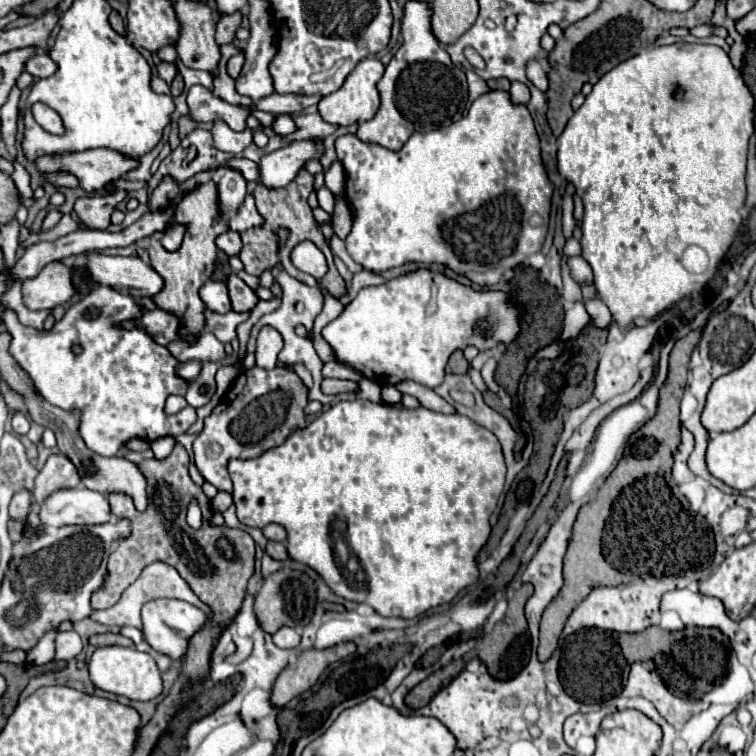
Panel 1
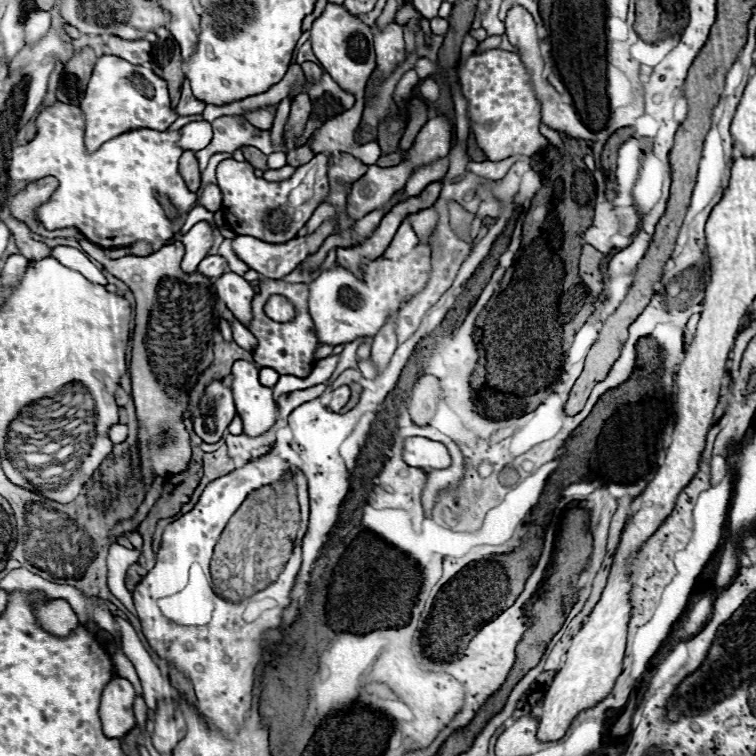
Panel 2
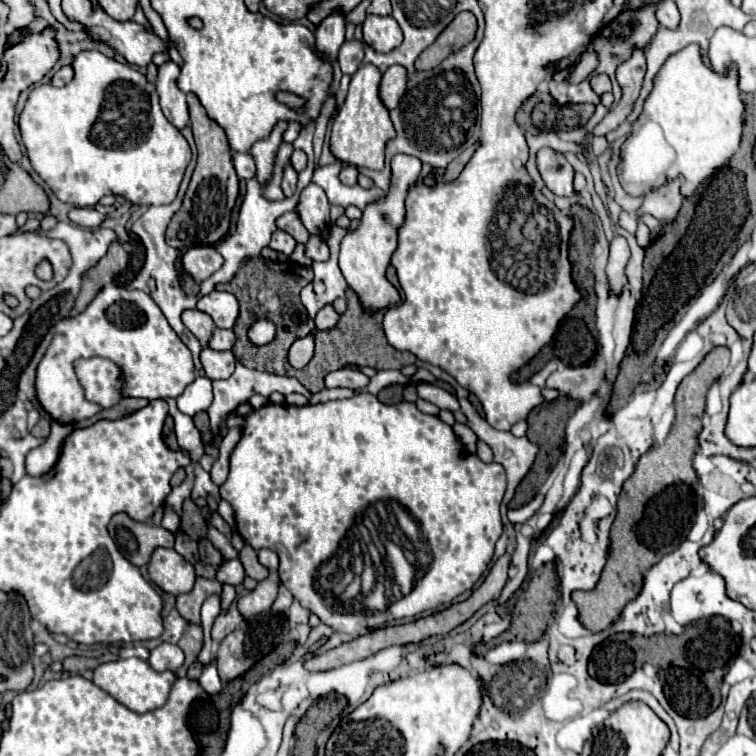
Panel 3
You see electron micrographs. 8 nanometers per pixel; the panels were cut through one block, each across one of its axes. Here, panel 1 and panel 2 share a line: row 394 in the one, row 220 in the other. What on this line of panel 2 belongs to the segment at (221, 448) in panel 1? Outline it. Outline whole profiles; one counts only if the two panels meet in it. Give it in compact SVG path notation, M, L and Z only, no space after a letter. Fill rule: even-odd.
M318 154L314 156L308 164L296 168L296 174L286 180L286 182L266 182L264 178L254 176L254 168L250 162L236 162L234 158L222 160L218 164L218 186L224 194L222 202L222 212L224 212L224 222L226 228L240 236L256 236L258 240L268 240L268 242L288 242L298 236L298 230L308 222L316 206L326 198L328 194L328 156ZM314 168L314 196L306 200L300 206L290 206L290 192L298 188L308 172Z

